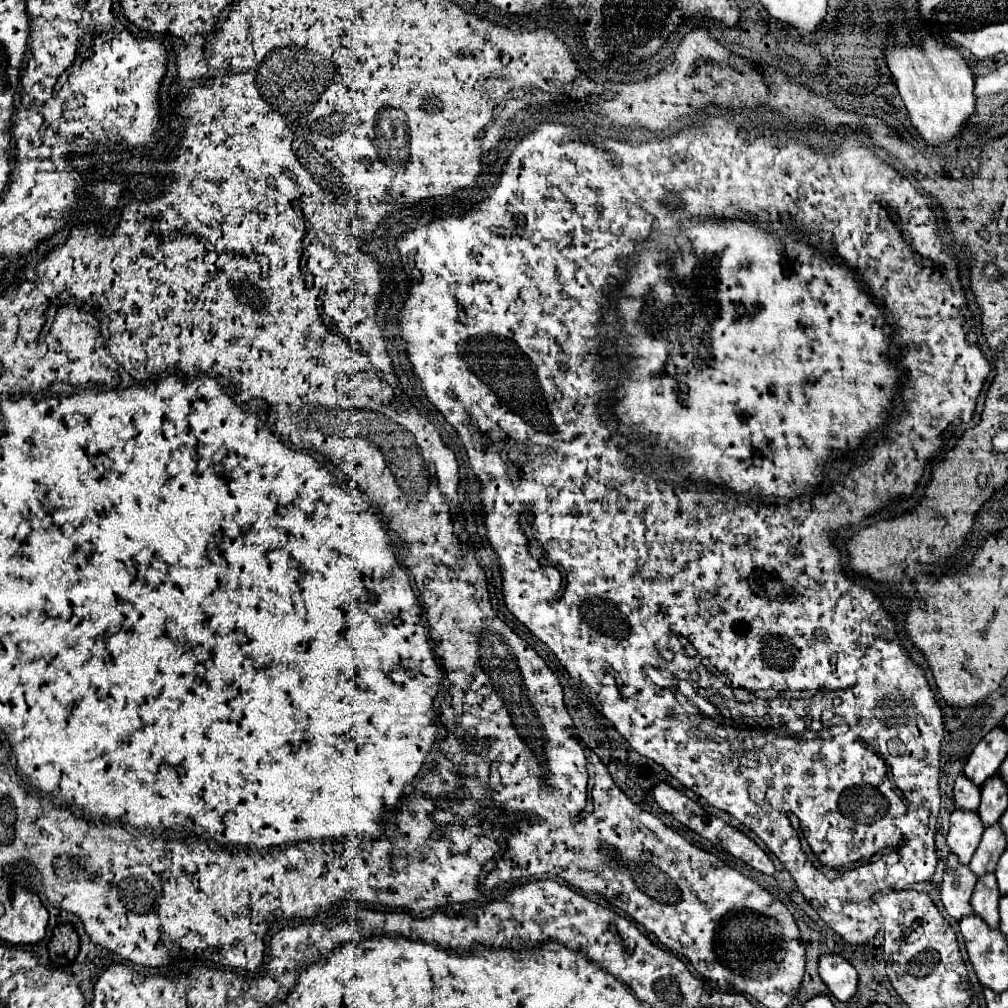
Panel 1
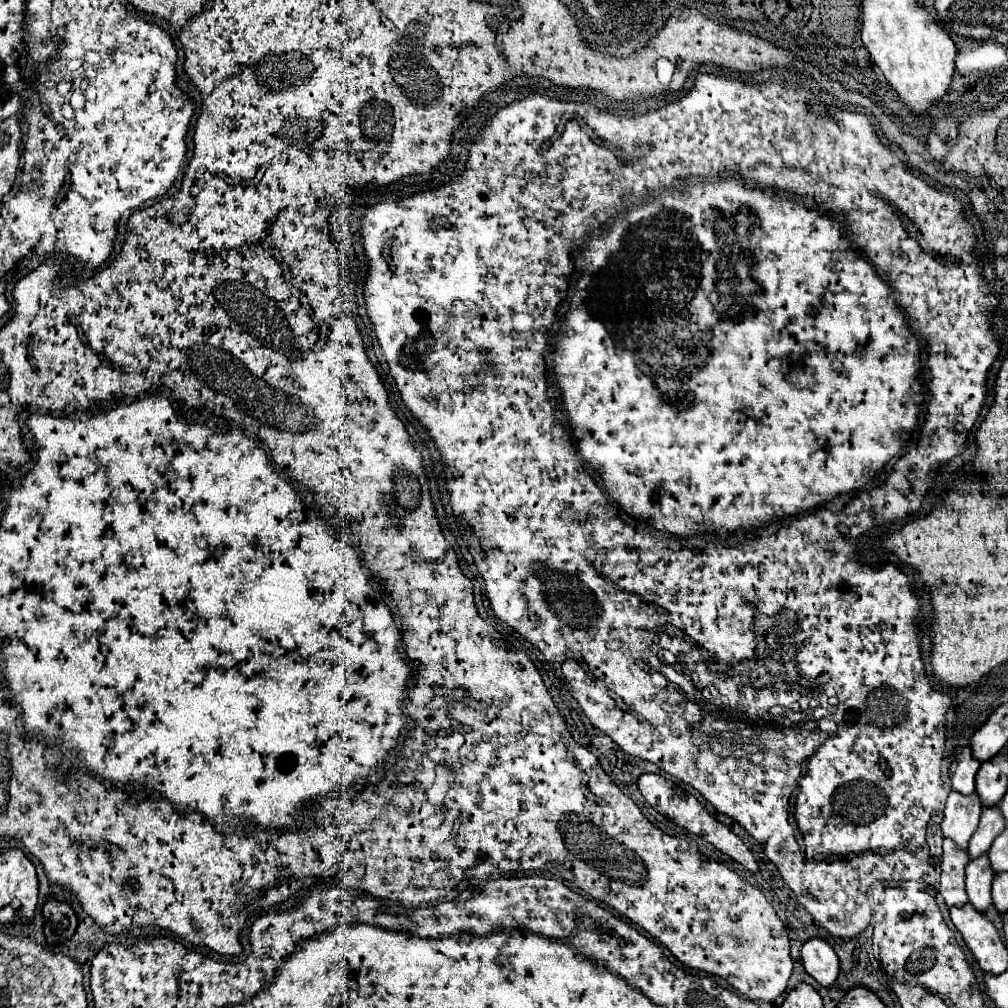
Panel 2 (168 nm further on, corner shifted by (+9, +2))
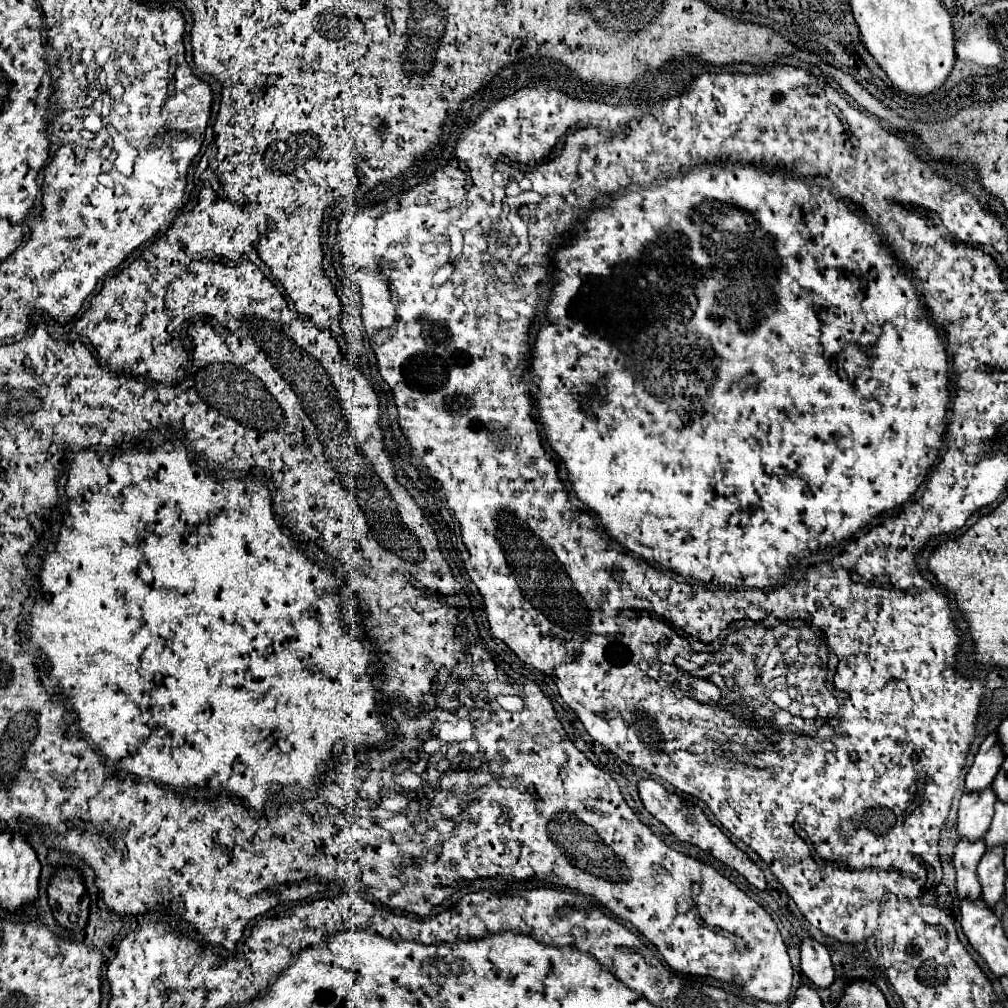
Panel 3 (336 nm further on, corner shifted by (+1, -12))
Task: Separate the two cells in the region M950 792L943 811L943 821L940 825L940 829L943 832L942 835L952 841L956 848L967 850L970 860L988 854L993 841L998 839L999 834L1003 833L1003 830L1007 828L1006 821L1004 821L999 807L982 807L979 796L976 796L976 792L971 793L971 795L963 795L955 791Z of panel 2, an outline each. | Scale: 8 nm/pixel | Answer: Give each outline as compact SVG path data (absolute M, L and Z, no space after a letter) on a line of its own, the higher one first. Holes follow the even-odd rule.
M950 791L944 808L941 830L943 836L952 841L956 848L966 850L969 840L979 826L984 807L976 792L963 795Z
M998 806L984 808L980 816L979 826L969 840L967 853L970 860L988 854L991 844L998 839L999 834L1007 828L1006 821Z

